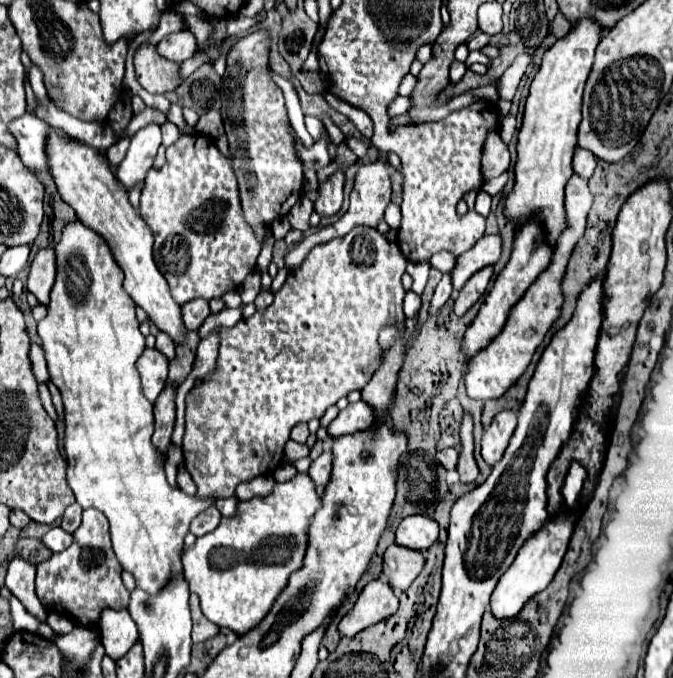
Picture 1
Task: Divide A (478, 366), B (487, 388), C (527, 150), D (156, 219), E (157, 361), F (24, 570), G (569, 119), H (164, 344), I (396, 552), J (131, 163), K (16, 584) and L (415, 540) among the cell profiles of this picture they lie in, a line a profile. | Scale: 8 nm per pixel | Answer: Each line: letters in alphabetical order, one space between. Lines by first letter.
A B
C G
D
E
F K
H
I
J
L

